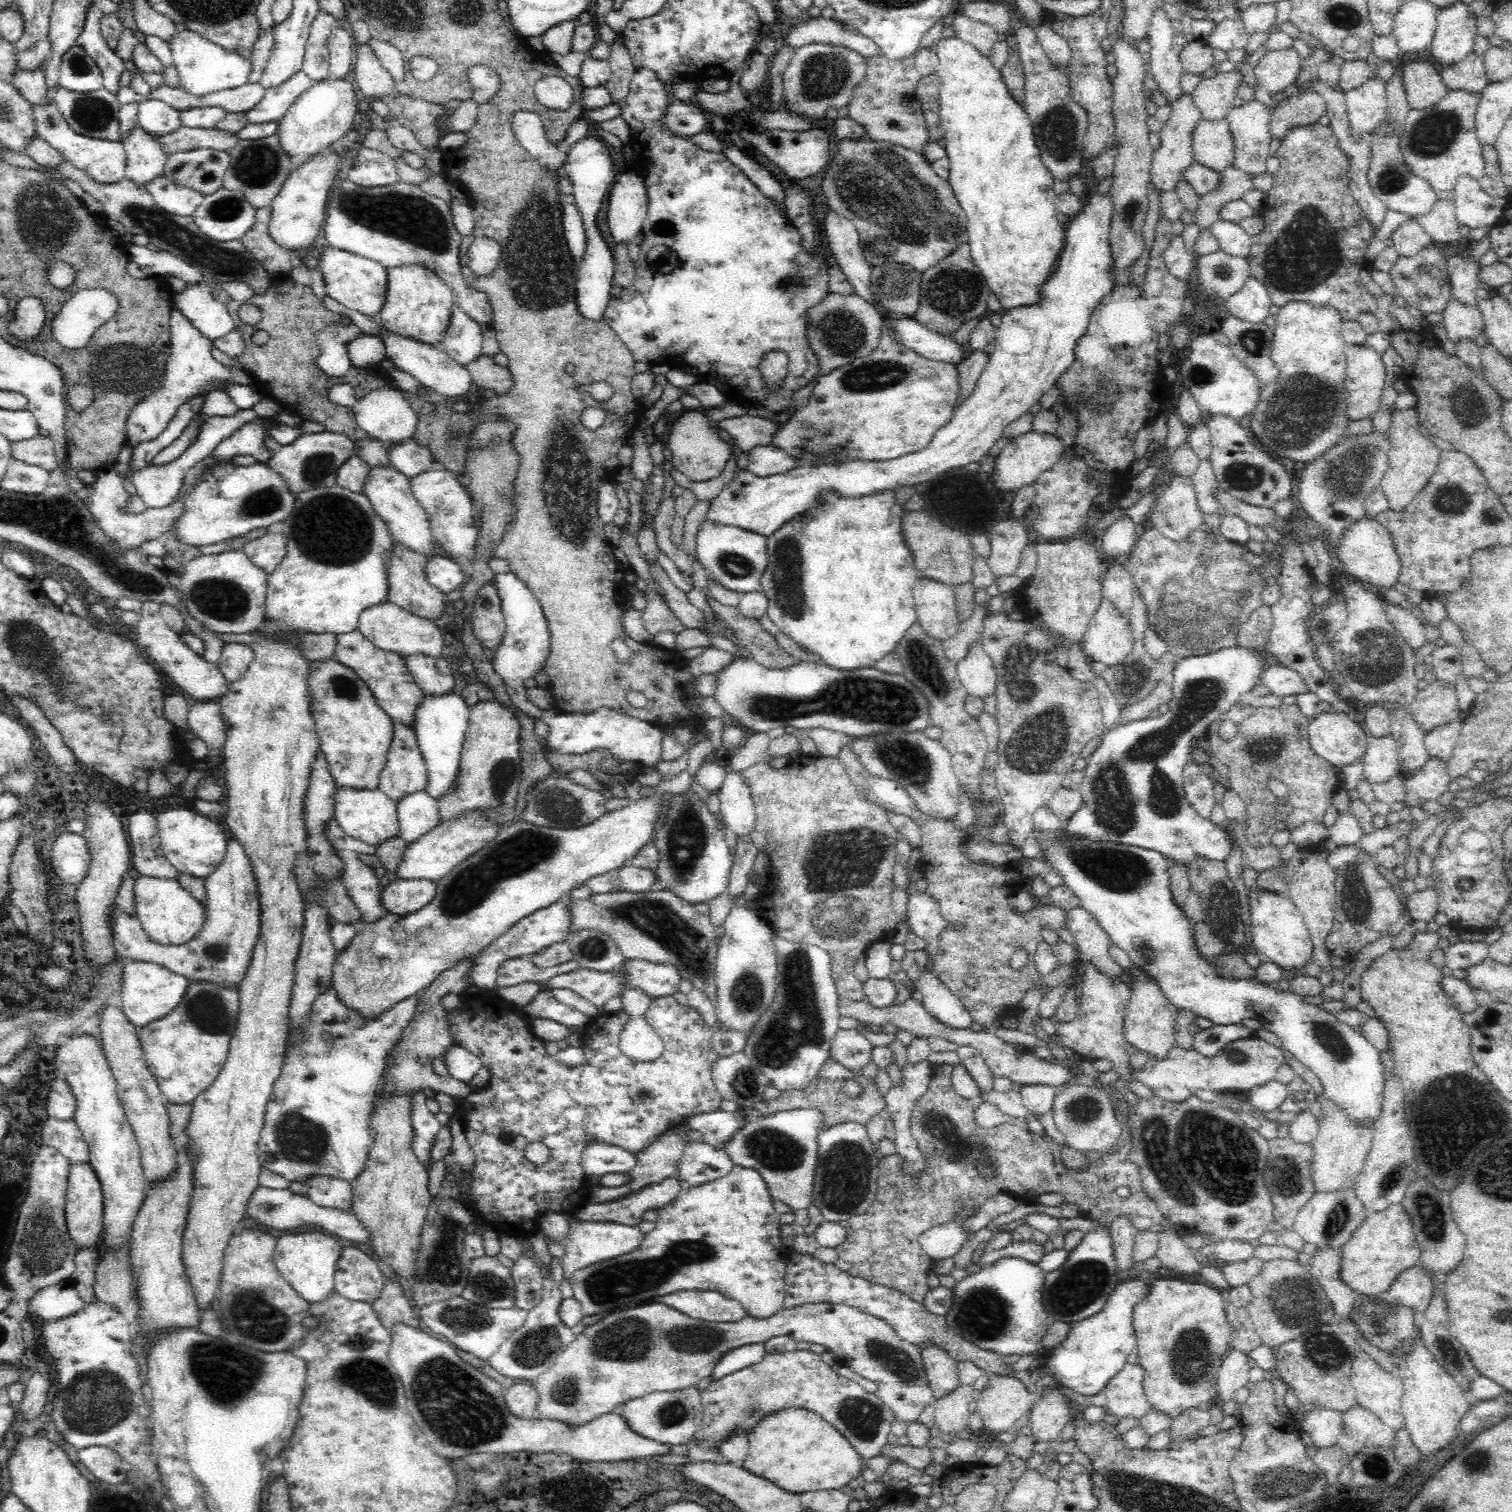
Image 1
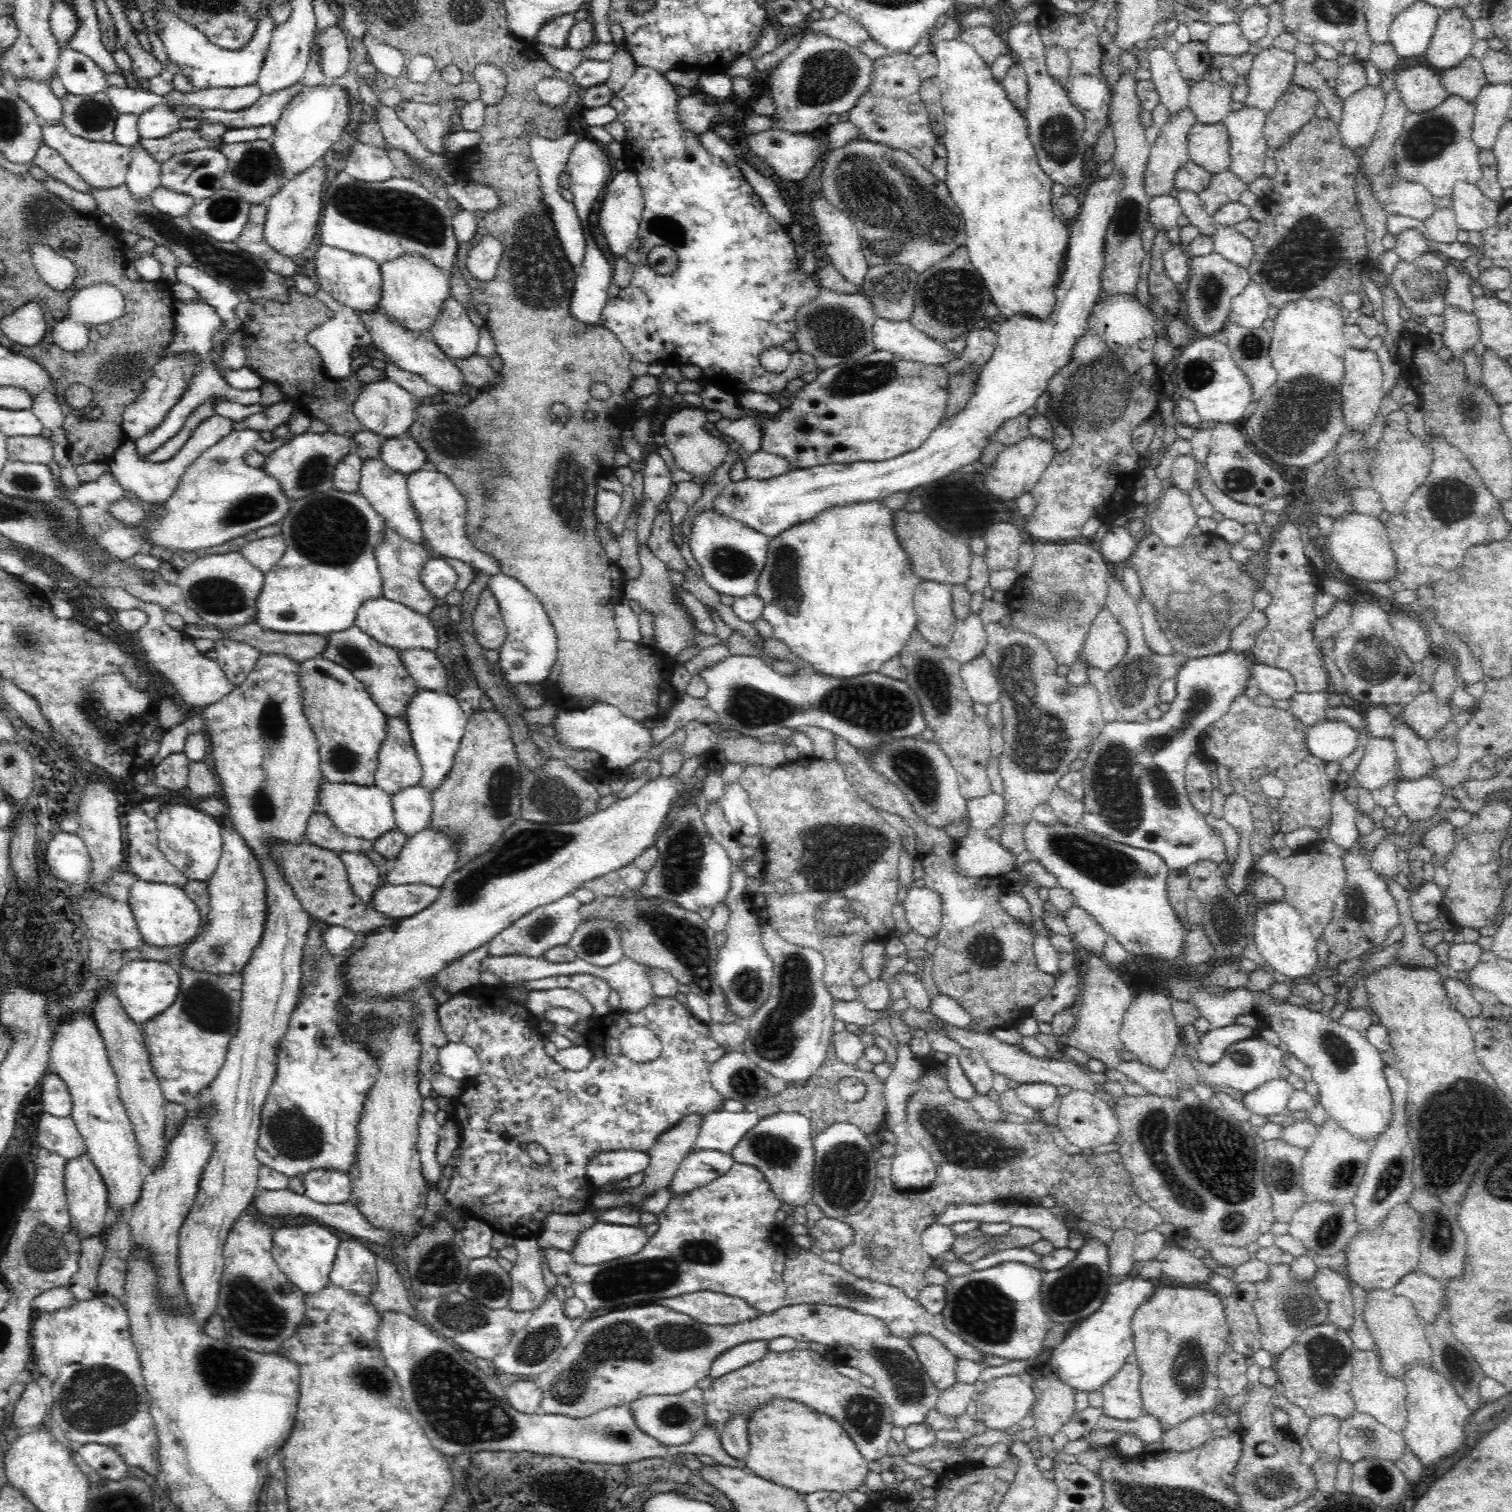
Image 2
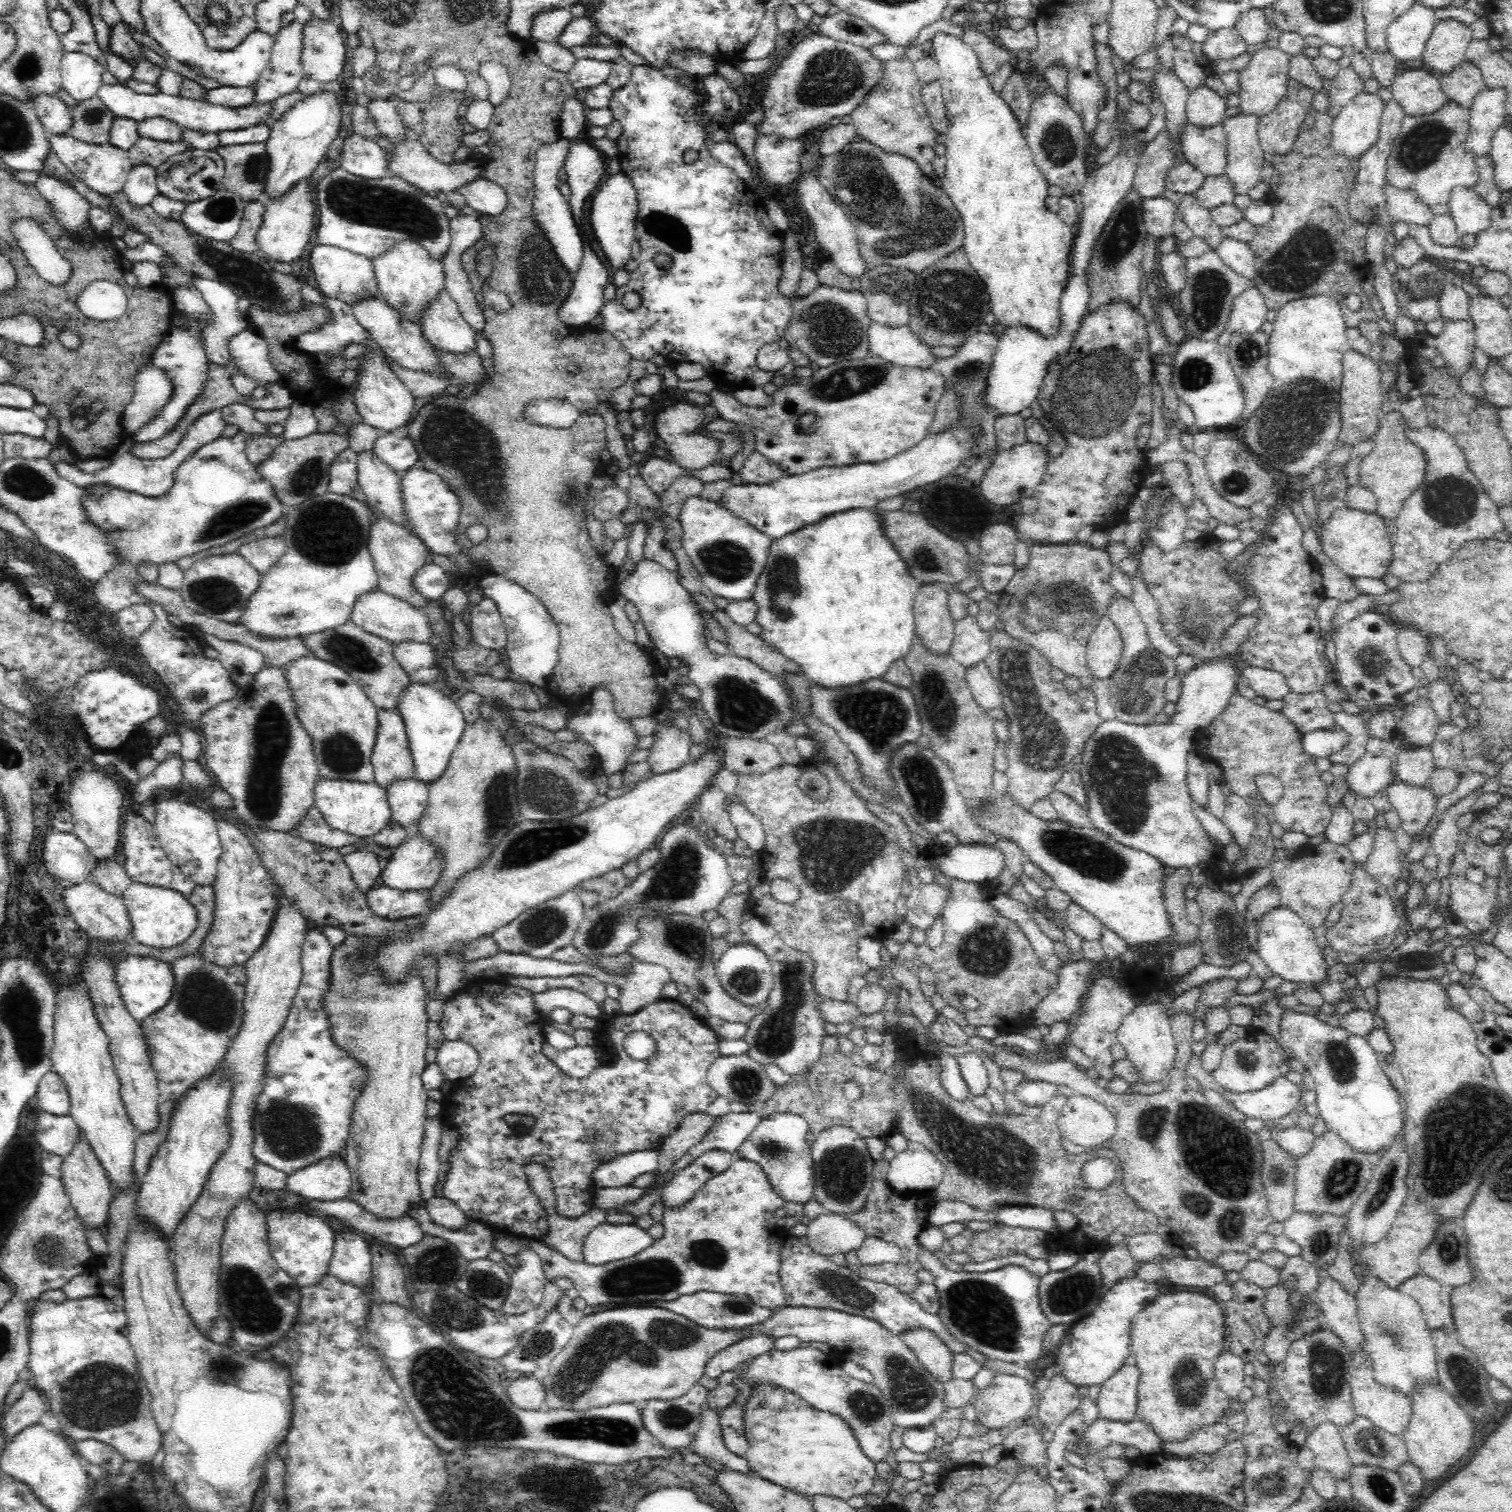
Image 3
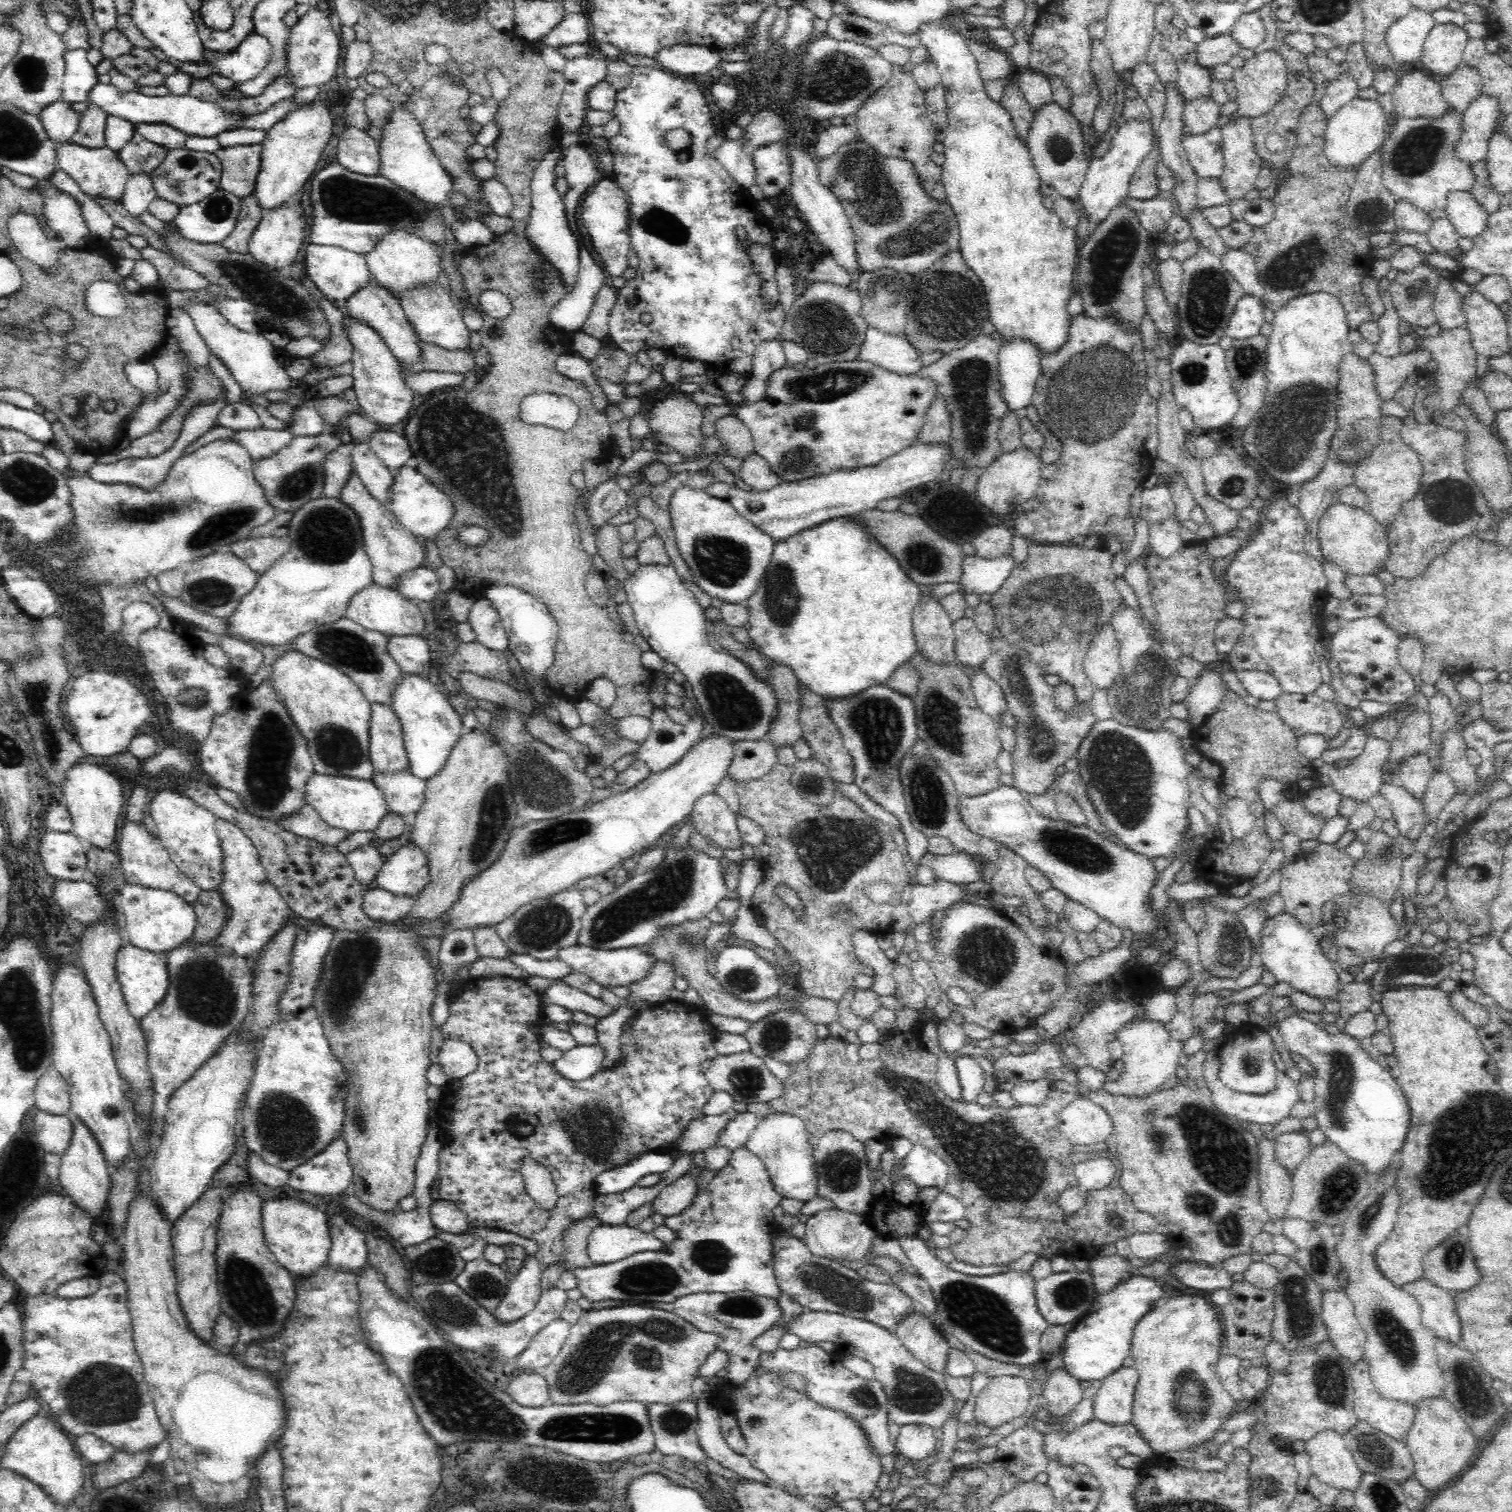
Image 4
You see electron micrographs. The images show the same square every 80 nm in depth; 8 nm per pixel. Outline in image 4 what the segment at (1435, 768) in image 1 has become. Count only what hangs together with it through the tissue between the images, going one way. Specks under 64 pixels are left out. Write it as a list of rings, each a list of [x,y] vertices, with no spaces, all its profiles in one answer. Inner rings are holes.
[[[1397,781],[1380,783],[1379,794],[1387,798],[1396,820],[1396,828],[1402,836],[1414,843],[1424,832],[1422,802],[1416,802],[1409,792]]]

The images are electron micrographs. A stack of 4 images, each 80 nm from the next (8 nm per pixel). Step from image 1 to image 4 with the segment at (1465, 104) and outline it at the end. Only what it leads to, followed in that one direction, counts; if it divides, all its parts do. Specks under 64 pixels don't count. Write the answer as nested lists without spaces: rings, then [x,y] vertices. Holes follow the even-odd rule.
[[[1449,110],[1442,118],[1398,118],[1381,145],[1382,186],[1395,198],[1420,212],[1444,210],[1450,192],[1466,192],[1473,185],[1471,165],[1454,157],[1453,144],[1461,133],[1461,114]]]

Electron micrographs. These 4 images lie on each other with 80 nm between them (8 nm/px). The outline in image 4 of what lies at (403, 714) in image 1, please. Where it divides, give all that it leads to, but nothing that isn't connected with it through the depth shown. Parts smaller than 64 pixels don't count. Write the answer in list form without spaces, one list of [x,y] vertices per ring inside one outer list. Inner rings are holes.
[[[344,616],[296,636],[292,643],[306,656],[340,669],[358,685],[360,692],[370,703],[378,701],[378,703],[390,705],[389,694],[393,680],[403,673],[396,661],[388,654],[386,639],[387,636],[383,633],[363,628],[361,624]]]

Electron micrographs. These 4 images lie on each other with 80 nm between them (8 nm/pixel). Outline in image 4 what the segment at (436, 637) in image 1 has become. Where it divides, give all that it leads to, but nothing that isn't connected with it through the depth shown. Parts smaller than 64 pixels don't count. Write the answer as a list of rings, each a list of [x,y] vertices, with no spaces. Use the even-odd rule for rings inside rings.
[[[374,581],[352,595],[348,606],[345,608],[345,616],[361,624],[363,628],[372,631],[376,630],[387,637],[412,635],[422,637],[421,633],[425,628],[425,621],[418,603],[409,601],[400,596],[398,591],[382,587],[382,585],[378,585]]]

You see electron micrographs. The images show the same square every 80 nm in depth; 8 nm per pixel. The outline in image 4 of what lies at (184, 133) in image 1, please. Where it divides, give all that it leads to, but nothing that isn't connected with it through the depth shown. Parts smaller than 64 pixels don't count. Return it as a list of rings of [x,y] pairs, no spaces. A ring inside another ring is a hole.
[[[135,130],[130,140],[120,148],[117,154],[129,178],[132,178],[138,174],[149,175],[164,161],[168,151],[162,149],[162,146],[151,143],[140,134],[140,131]]]

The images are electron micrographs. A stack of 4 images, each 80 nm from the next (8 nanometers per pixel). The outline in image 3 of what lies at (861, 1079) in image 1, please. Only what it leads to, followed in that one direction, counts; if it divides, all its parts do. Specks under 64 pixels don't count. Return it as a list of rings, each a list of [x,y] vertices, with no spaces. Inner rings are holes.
[[[906,1033],[906,1035],[905,1035]],[[908,1033],[895,1036],[895,1044],[897,1050],[903,1054],[900,1064],[894,1063],[886,1072],[878,1070],[876,1066],[857,1066],[851,1061],[851,1057],[844,1055],[838,1047],[838,1039],[835,1035],[828,1035],[822,1039],[820,1054],[817,1061],[812,1067],[807,1068],[803,1073],[796,1073],[791,1079],[782,1085],[766,1102],[749,1104],[748,1111],[758,1114],[761,1119],[775,1113],[791,1113],[807,1120],[809,1131],[807,1141],[810,1145],[818,1138],[818,1135],[832,1126],[845,1126],[851,1128],[860,1138],[870,1138],[882,1136],[890,1136],[890,1134],[900,1133],[907,1141],[914,1140],[922,1146],[925,1146],[930,1152],[934,1153],[940,1162],[946,1167],[945,1177],[942,1178],[940,1186],[930,1193],[912,1192],[909,1197],[899,1198],[894,1191],[887,1185],[886,1169],[889,1163],[884,1159],[874,1164],[872,1173],[872,1188],[870,1189],[868,1200],[864,1204],[864,1208],[860,1212],[852,1212],[847,1216],[854,1219],[859,1225],[866,1227],[874,1237],[878,1237],[886,1242],[896,1243],[908,1261],[912,1263],[912,1270],[902,1266],[901,1264],[887,1265],[862,1265],[859,1266],[857,1260],[857,1251],[852,1250],[846,1254],[846,1266],[852,1272],[862,1277],[878,1281],[881,1283],[891,1284],[900,1289],[900,1292],[910,1295],[916,1283],[919,1283],[915,1272],[920,1270],[918,1263],[915,1261],[915,1250],[919,1249],[918,1234],[928,1225],[927,1212],[932,1202],[942,1199],[954,1199],[965,1202],[972,1210],[978,1212],[996,1212],[1000,1208],[1006,1206],[1031,1206],[1032,1208],[1041,1208],[1048,1212],[1056,1212],[1056,1210],[1069,1210],[1076,1216],[1078,1225],[1069,1232],[1062,1232],[1057,1237],[1048,1233],[1048,1231],[1040,1229],[1028,1229],[1024,1227],[1010,1226],[1000,1219],[990,1219],[990,1228],[988,1230],[976,1230],[972,1233],[971,1241],[962,1251],[971,1263],[980,1264],[986,1260],[996,1260],[996,1258],[1008,1258],[1008,1256],[1016,1256],[1016,1254],[1025,1254],[1030,1246],[1044,1246],[1052,1253],[1056,1249],[1068,1248],[1073,1252],[1077,1252],[1081,1256],[1090,1252],[1098,1243],[1105,1241],[1112,1234],[1123,1234],[1126,1237],[1134,1235],[1155,1232],[1159,1227],[1159,1220],[1156,1215],[1146,1212],[1134,1202],[1132,1197],[1128,1196],[1125,1191],[1121,1167],[1118,1165],[1116,1153],[1113,1150],[1099,1148],[1096,1150],[1089,1149],[1083,1153],[1074,1155],[1068,1154],[1062,1147],[1062,1135],[1058,1129],[1059,1114],[1064,1108],[1068,1100],[1068,1092],[1059,1089],[1053,1094],[1053,1097],[1040,1106],[1023,1105],[1023,1109],[1019,1113],[1008,1112],[984,1112],[973,1103],[965,1101],[955,1101],[941,1085],[940,1065],[936,1055],[929,1053],[927,1050],[920,1050],[916,1046],[915,1035]],[[848,1082],[854,1082],[856,1086],[860,1086],[862,1094],[858,1100],[848,1100],[844,1094],[844,1086]],[[1096,1157],[1111,1158],[1117,1168],[1115,1180],[1110,1186],[1104,1190],[1090,1190],[1082,1182],[1080,1178],[1080,1166],[1087,1160]],[[922,1196],[926,1197],[926,1202],[922,1205]],[[914,1197],[918,1200],[914,1200]],[[1076,1197],[1078,1204],[1069,1206],[1068,1199]]]

